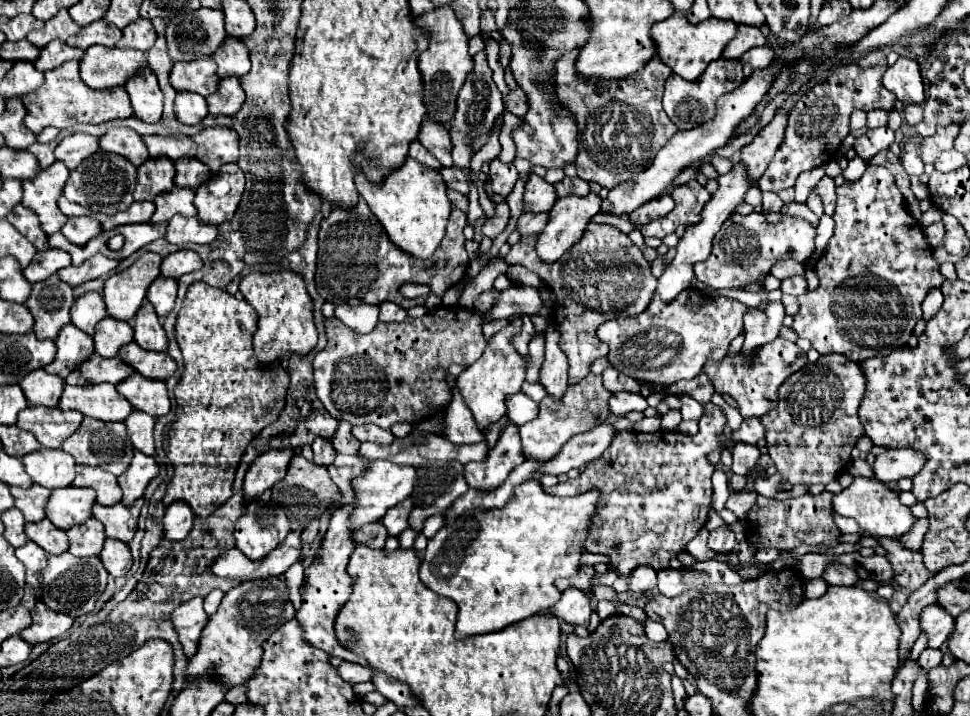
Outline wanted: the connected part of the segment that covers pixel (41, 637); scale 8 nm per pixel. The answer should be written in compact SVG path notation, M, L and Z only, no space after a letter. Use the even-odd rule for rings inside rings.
M37 603L31 611L31 617L33 617L33 623L31 627L23 629L21 631L21 637L31 643L31 645L37 645L37 643L45 643L45 641L51 641L51 639L57 639L61 637L63 633L69 631L69 627L73 625L73 617L65 615L65 613L57 613L57 611L51 611L45 603Z

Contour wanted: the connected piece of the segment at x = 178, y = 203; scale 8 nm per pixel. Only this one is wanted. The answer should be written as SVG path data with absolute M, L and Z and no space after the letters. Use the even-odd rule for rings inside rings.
M173 187L171 191L159 193L155 197L157 211L153 213L151 221L163 223L163 221L169 221L177 213L185 215L185 217L197 215L197 209L193 205L193 197L195 197L195 191L193 189L185 189L185 187Z

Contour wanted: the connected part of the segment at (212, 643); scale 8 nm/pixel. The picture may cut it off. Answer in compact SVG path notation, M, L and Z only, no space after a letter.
M283 577L245 581L227 591L217 613L209 617L209 623L201 633L197 653L189 659L185 669L187 683L195 685L201 677L217 677L227 689L243 685L261 663L261 643L267 641L275 629L295 617L295 607L287 595L287 583Z

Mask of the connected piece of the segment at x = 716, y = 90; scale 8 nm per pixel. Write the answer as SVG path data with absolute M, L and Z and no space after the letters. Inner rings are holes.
M721 59L721 61L713 61L713 65L709 65L709 69L705 69L705 73L697 79L697 81L685 81L677 75L671 75L665 81L665 95L663 95L663 109L669 115L669 119L677 125L679 131L685 129L693 129L697 125L703 125L705 121L713 119L715 113L715 103L721 95L737 89L739 85L743 85L745 75L741 69L741 63L737 59Z

